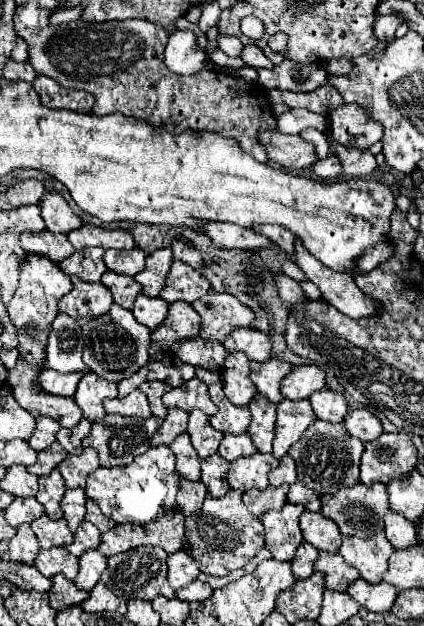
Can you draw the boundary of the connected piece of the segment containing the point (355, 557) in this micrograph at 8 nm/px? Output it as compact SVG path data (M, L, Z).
M378 533L370 539L346 535L338 553L344 561L360 571L360 577L370 583L380 583L382 573L388 569L388 557L392 555L394 547L386 541L384 533Z

